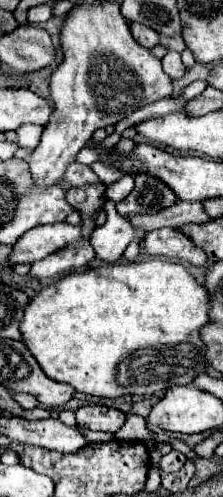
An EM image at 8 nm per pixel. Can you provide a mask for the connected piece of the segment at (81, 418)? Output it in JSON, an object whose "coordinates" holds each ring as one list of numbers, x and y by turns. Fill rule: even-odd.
{"coordinates":[[84,405,76,411,76,423,92,431,116,433,124,425,124,413,104,405]]}

